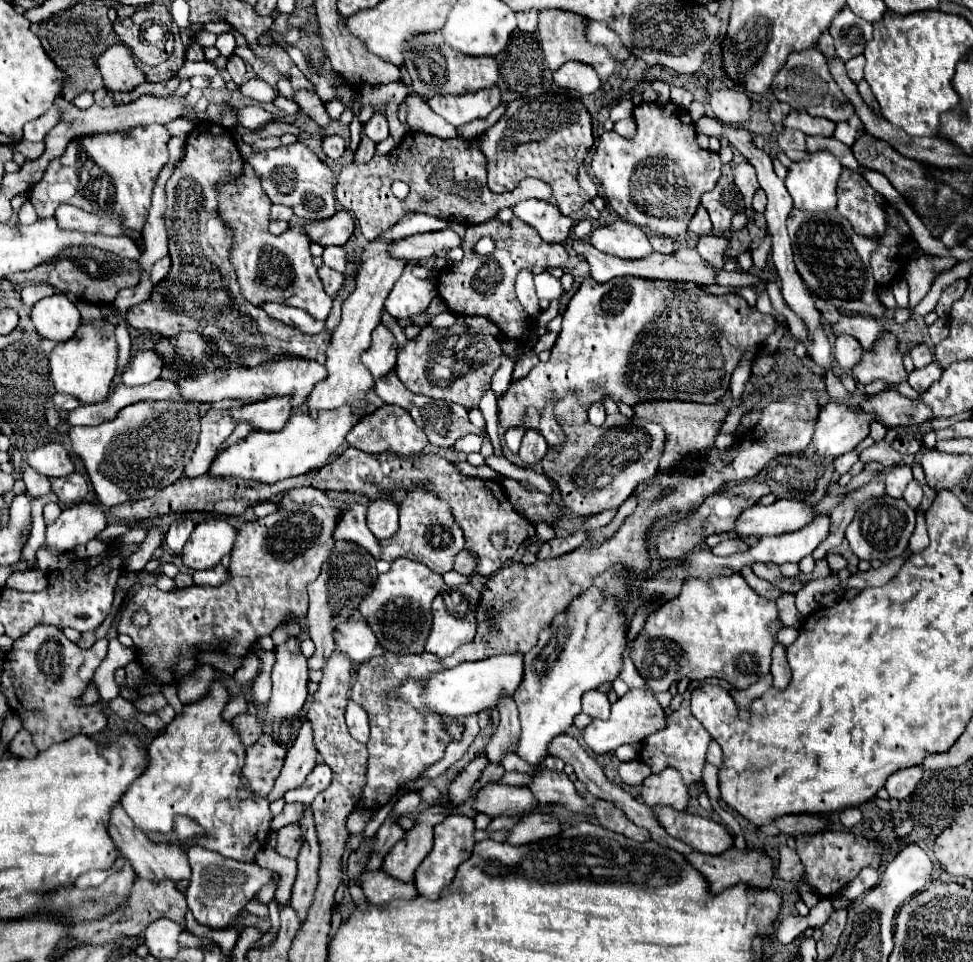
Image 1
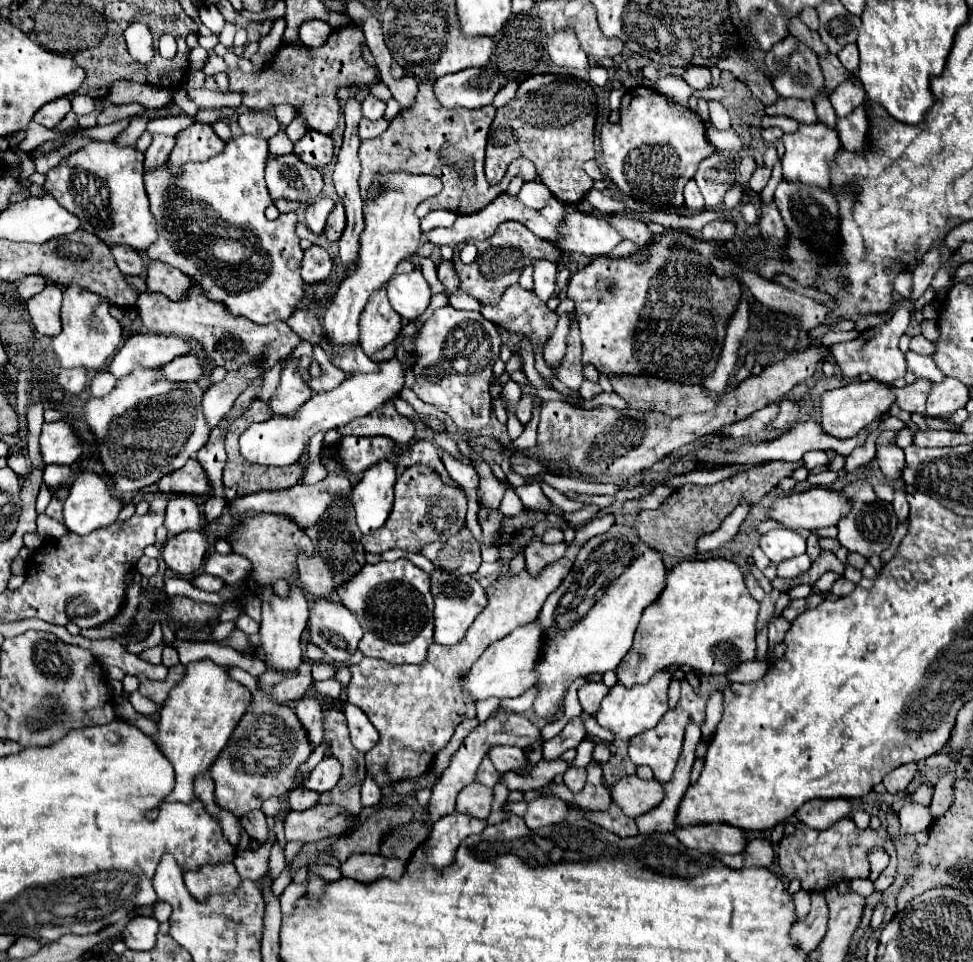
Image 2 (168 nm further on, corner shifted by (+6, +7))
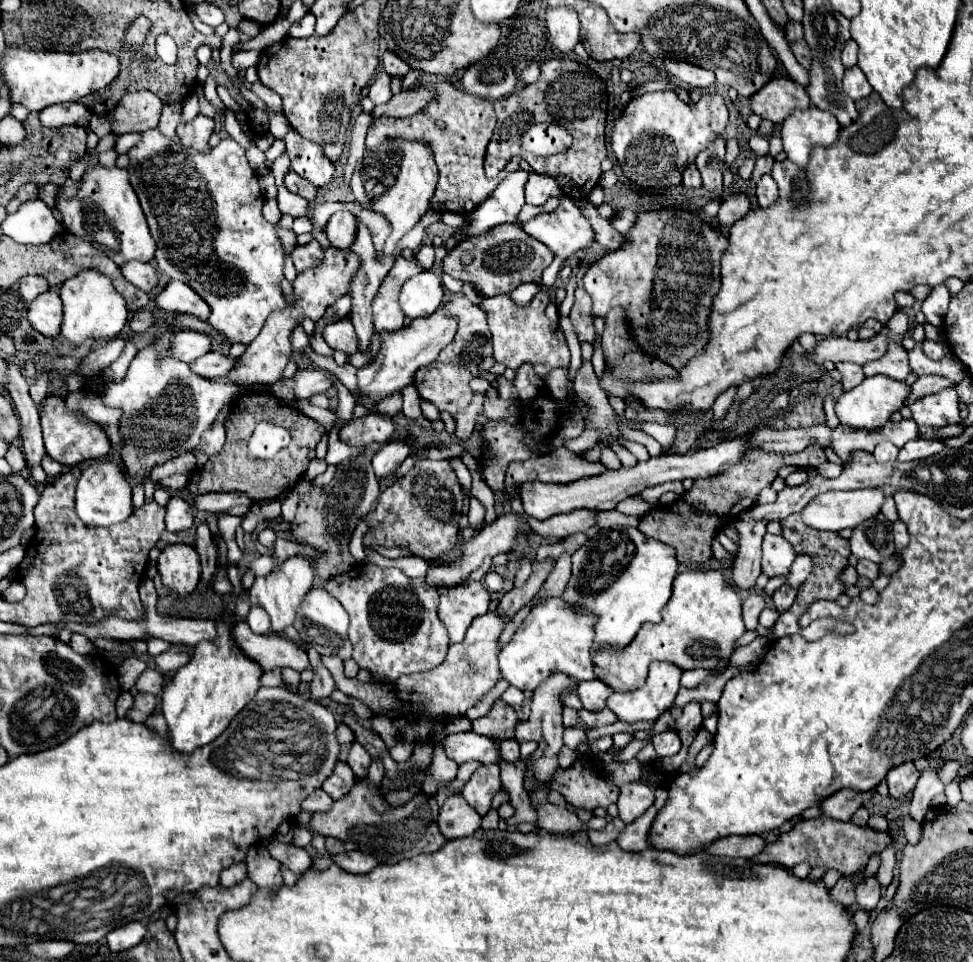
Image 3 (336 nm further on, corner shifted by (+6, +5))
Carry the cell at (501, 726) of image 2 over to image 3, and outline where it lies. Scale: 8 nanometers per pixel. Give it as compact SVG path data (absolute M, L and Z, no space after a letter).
M496 700L490 708L490 712L478 720L474 720L474 732L476 734L484 734L484 736L492 736L498 740L506 740L510 736L514 736L514 728L516 728L518 716L514 712L512 706L508 706L502 700Z

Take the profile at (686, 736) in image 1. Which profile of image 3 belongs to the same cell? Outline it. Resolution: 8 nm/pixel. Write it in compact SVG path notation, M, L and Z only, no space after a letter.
M668 730L668 732L662 732L662 734L654 734L652 736L652 746L656 750L656 754L660 758L664 756L674 756L678 750L680 750L680 738L674 730Z

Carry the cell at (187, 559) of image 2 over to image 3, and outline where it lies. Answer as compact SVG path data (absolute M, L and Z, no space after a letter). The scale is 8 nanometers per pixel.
M170 544L158 558L162 584L180 598L192 594L200 582L200 558L192 546Z

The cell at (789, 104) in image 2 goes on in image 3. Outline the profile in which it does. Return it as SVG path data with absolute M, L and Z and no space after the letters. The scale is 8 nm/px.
M774 76L750 98L750 108L760 118L780 124L794 108L808 108L810 100L798 82L788 76Z

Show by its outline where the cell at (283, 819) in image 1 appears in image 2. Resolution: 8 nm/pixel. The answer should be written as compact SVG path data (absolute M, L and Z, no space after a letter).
M300 786L288 794L288 806L290 806L290 810L308 810L308 808L316 806L318 796L320 796L318 792L312 792L312 790Z

